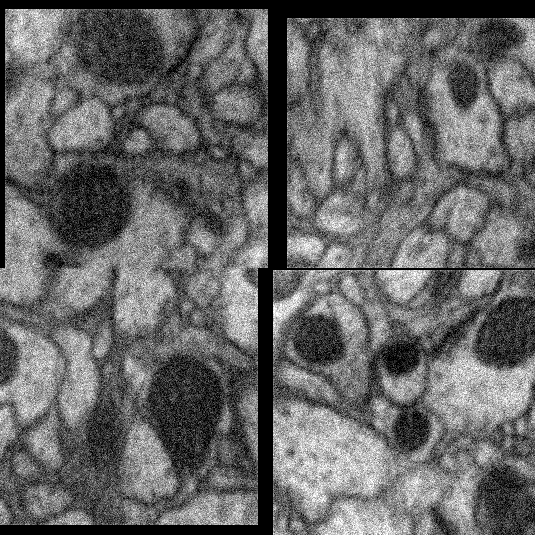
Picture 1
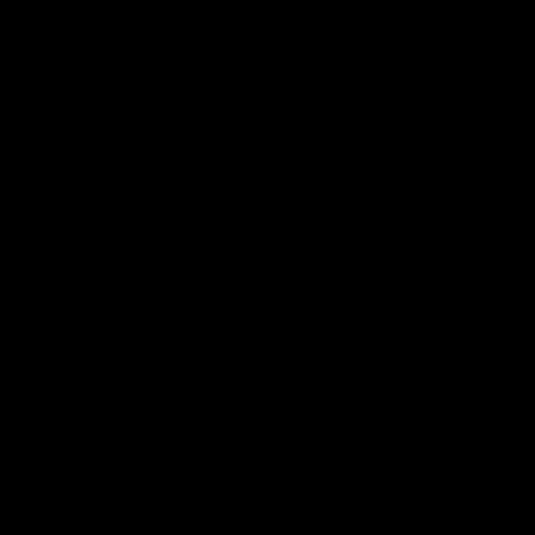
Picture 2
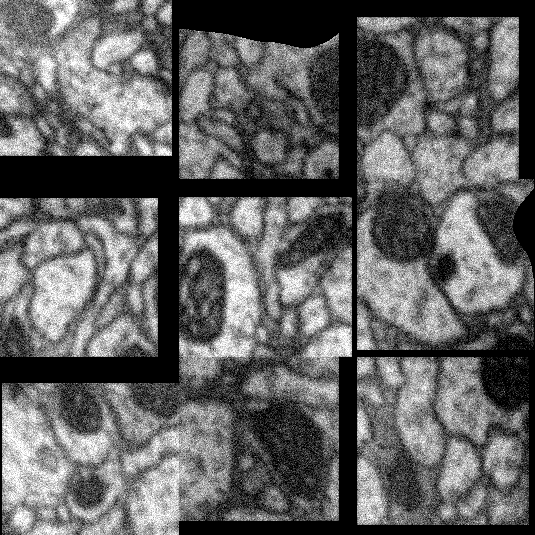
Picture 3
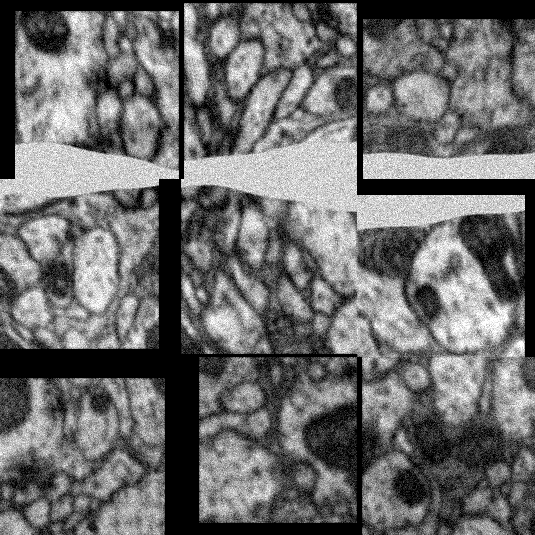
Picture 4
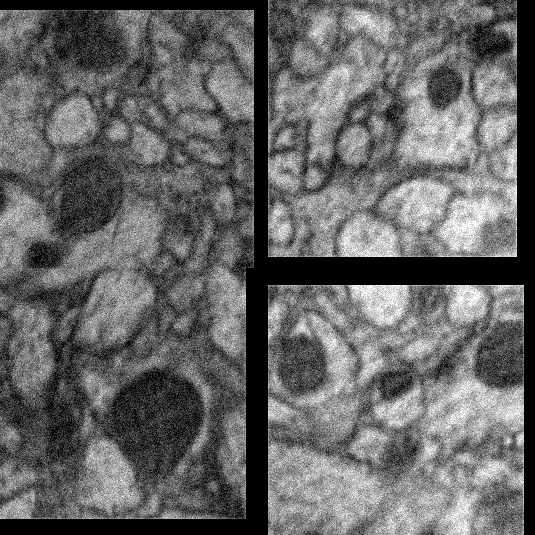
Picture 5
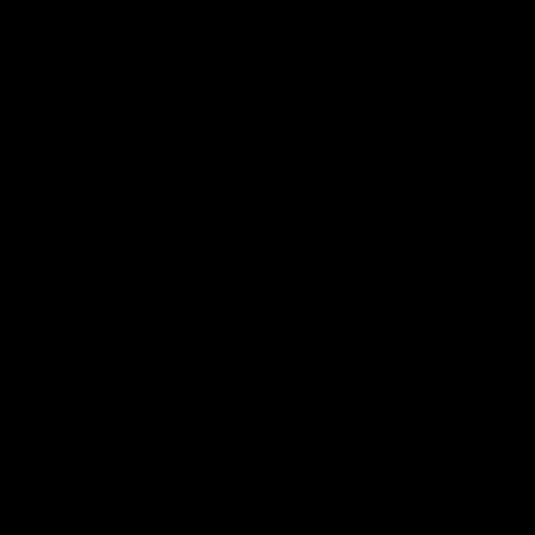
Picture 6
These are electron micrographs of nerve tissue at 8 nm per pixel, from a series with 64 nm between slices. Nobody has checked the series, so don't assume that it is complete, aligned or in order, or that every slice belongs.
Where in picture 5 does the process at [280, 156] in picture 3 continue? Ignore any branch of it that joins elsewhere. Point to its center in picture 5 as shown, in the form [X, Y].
[203, 124]

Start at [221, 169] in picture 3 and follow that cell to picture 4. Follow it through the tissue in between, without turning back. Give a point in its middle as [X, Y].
[296, 92]

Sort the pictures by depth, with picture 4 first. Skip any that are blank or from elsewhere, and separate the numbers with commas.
4, 5, 1, 3

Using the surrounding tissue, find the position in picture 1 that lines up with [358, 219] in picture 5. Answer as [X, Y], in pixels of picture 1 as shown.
[415, 232]

